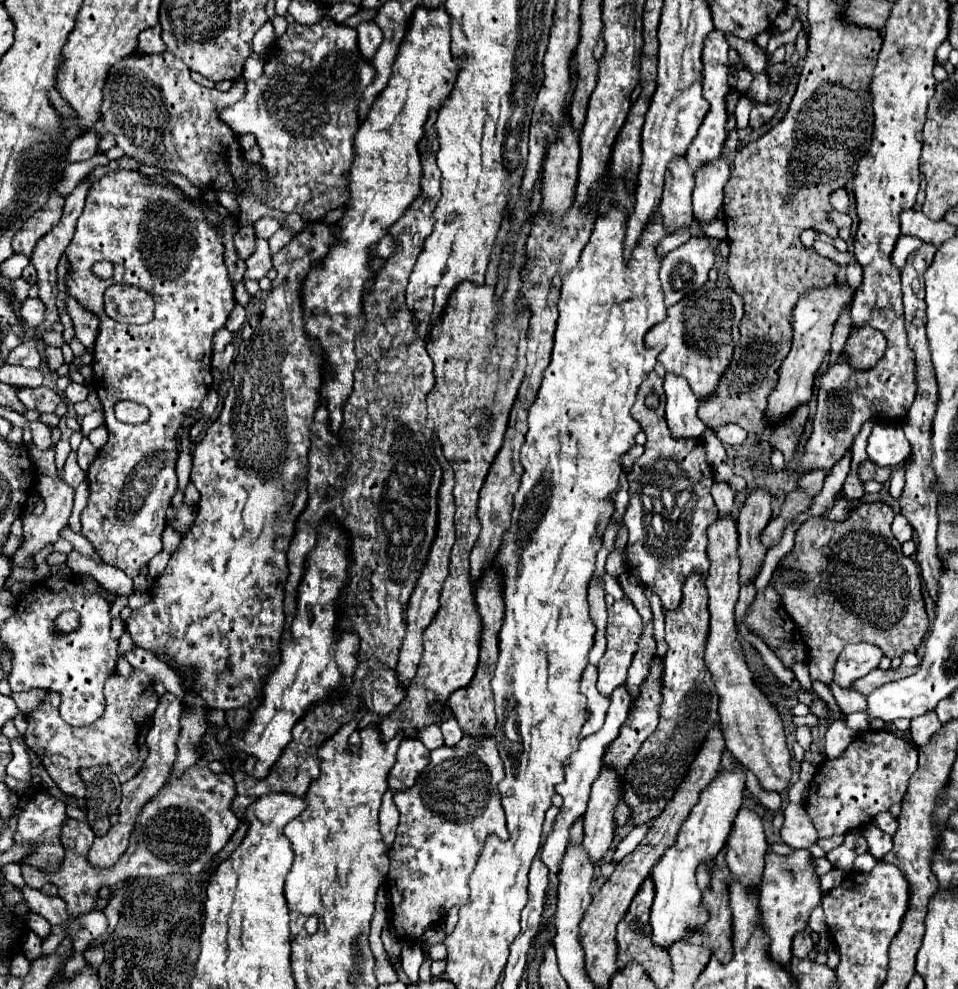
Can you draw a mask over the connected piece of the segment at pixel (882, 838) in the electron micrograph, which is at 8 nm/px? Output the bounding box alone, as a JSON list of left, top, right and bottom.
[862,826,892,860]

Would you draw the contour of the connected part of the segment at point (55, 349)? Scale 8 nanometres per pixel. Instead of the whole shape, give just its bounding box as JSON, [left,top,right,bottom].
[44,346,64,370]

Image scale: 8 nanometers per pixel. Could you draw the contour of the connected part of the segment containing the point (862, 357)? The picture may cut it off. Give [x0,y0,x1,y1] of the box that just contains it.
[844,324,886,370]

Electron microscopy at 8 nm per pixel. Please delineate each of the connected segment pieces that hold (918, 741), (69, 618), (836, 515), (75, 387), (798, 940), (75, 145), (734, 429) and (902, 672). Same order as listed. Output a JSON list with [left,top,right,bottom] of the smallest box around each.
[[910,712,940,746],[56,610,80,632],[824,496,850,520],[64,382,88,404],[792,932,814,958],[68,130,98,162],[716,424,746,446],[850,666,916,698]]

